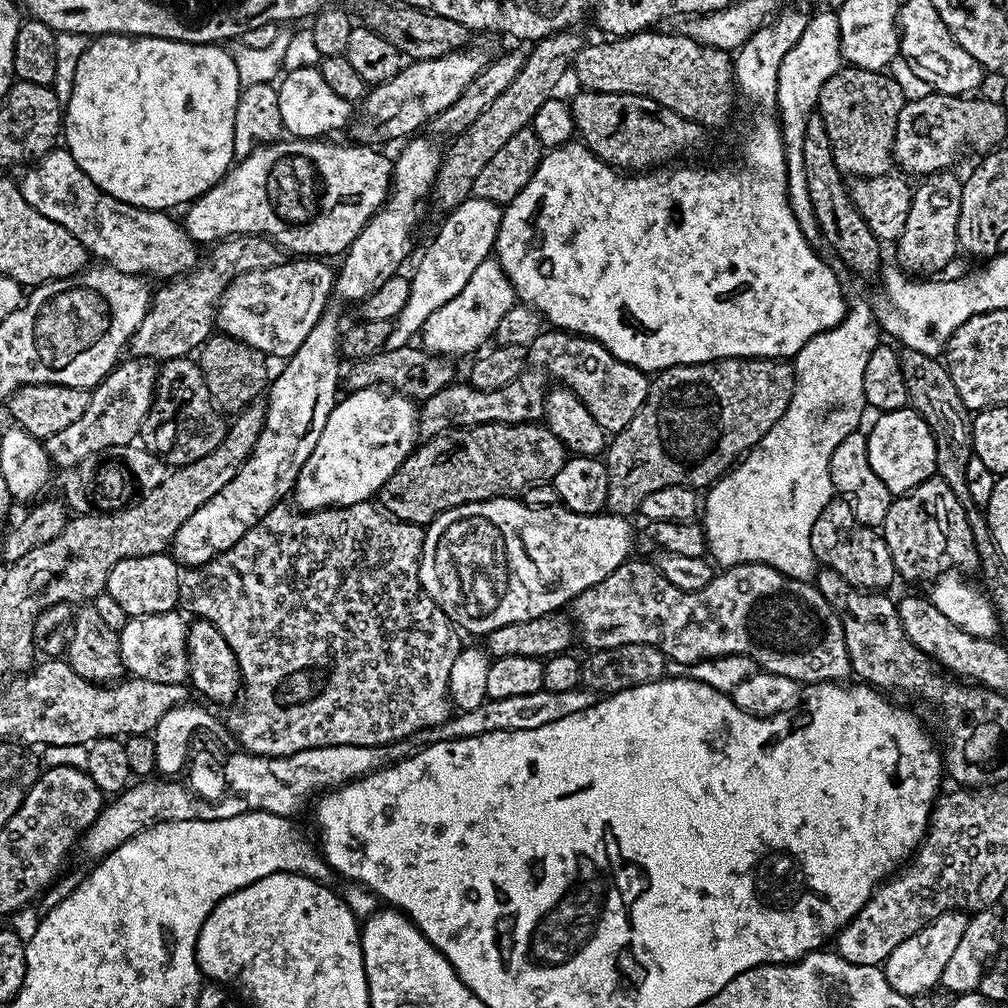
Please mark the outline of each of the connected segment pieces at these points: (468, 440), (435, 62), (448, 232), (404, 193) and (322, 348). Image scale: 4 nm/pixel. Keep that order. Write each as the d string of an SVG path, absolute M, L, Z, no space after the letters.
M540 422L455 427L410 453L380 487L378 504L396 520L427 526L451 508L499 496L516 498L532 484L555 481L565 459L564 443Z
M473 46L447 52L436 59L409 61L396 76L373 85L365 93L360 118L358 116L349 125L349 137L355 143L378 146L381 141L404 140L421 131L433 117L454 104L468 84L488 65L490 56L484 49Z
M471 196L443 217L442 226L419 260L414 274L411 273L407 302L389 327L390 333L383 344L386 350L409 347L414 334L423 331L426 319L470 282L471 275L495 249L502 216L501 205Z
M424 134L409 139L404 144L406 146L401 150L400 157L395 157L390 191L384 207L372 215L358 238L354 238L348 251L343 253L344 265L340 272L338 268L334 276L334 292L337 297L340 295L344 300L362 302L374 294L374 290L378 290L386 278L397 275L403 269L400 267L412 248L412 235L424 212L424 202L426 206L442 157L441 149L436 149L427 139L432 141Z
M326 310L314 322L314 330L306 334L306 342L298 346L293 356L287 357L284 369L275 373L270 387L266 392L266 407L264 409L264 424L251 455L245 460L236 476L204 503L178 529L172 541L172 556L181 567L200 567L215 556L220 556L226 550L242 539L266 513L274 508L288 492L295 489L298 474L314 446L321 438L322 430L326 426L326 418L330 418L332 408L338 402L336 387L342 384L342 357L340 354L340 334L342 323L340 316L333 310Z

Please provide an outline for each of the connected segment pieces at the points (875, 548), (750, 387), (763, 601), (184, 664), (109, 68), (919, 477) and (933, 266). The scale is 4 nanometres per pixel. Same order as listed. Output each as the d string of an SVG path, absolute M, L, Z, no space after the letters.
M833 498L829 504L818 514L814 522L814 530L810 534L810 546L813 557L825 568L837 571L850 585L863 590L888 590L895 580L898 580L898 573L894 566L894 558L886 546L883 535L877 529L867 528L858 518L854 518L854 510L843 498Z
M743 356L742 358L711 360L705 364L683 364L677 368L666 368L663 372L655 373L654 379L649 383L648 393L638 410L638 414L634 414L634 418L630 418L630 422L621 432L617 432L611 437L610 448L613 448L616 452L628 452L628 468L615 469L613 467L609 471L608 493L606 494L606 502L604 503L605 509L613 516L632 518L639 513L642 506L642 498L654 494L654 490L662 490L666 486L682 486L683 484L687 484L690 488L704 490L715 484L741 457L751 452L760 443L760 439L778 422L778 418L782 418L782 414L786 414L786 410L790 406L790 398L794 398L795 389L795 367L787 359L773 360L763 356Z
M629 558L618 566L618 570L614 570L614 574L606 574L606 578L602 578L602 582L590 586L581 596L572 599L570 615L573 625L578 626L579 639L581 641L584 639L585 649L588 650L613 648L627 644L645 644L646 646L654 646L669 661L677 660L680 664L696 664L699 660L710 659L711 656L749 656L756 663L757 669L782 674L791 680L799 680L804 686L840 682L845 679L844 675L848 676L852 672L839 615L832 608L830 602L816 589L815 583L807 580L791 580L790 577L782 575L778 570L765 564L735 564L733 568L724 568L721 573L721 576L720 573L713 575L712 581L702 590L687 592L686 590L678 590L678 586L674 586L674 582L666 582L666 578L655 563L648 561L647 564L644 560Z
M179 611L163 612L153 616L138 616L129 619L128 625L120 631L120 657L125 669L137 680L184 684L188 675L188 625L187 619L179 616Z
M97 36L89 43L86 54L82 54L82 62L78 62L78 74L74 74L74 90L70 94L70 102L62 112L62 140L76 165L86 174L90 174L90 178L106 194L139 208L151 208L154 212L173 210L179 204L191 204L204 192L210 191L232 167L234 110L238 106L241 91L238 66L234 66L234 58L227 47L218 44L170 42L162 38L141 36Z
M909 406L893 412L881 412L872 429L867 429L870 466L893 494L912 492L922 482L937 475L935 466L935 434L916 409Z
M952 170L932 172L915 185L910 214L906 216L906 226L902 226L902 234L894 242L901 269L940 274L955 258L956 252L958 253L958 214L962 210L964 185L961 177L956 177L954 173Z

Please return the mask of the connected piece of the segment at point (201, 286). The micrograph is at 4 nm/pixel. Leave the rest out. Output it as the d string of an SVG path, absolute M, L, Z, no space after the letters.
M230 236L219 241L209 252L212 253L205 260L203 257L196 267L161 283L160 289L153 291L149 310L129 340L131 357L160 362L191 357L213 335L216 309L232 281L244 272L270 270L286 260L284 249L267 236Z

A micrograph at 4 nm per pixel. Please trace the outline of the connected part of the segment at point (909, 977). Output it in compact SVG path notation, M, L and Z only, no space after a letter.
M963 911L947 912L935 916L932 923L926 925L918 934L906 938L884 959L882 965L886 982L894 986L898 994L906 997L923 996L935 989L942 978L942 970L946 970L954 950L958 950L958 942L962 942L962 933L966 931L969 917Z

